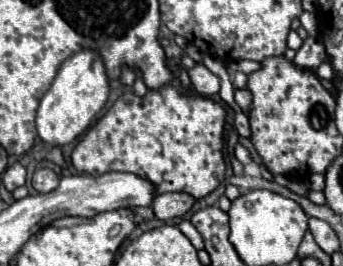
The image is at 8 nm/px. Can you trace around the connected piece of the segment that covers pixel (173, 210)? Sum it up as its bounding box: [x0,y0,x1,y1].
[153,193,195,221]

